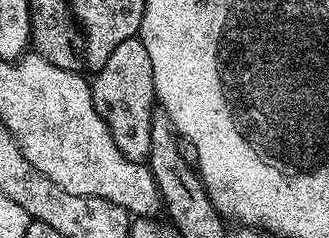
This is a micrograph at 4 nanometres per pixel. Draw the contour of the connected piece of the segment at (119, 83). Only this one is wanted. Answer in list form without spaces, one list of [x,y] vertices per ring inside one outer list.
[[[126,40],[109,54],[109,62],[94,73],[95,80],[90,81],[91,101],[101,114],[117,150],[130,160],[146,161],[149,154],[149,132],[151,115],[157,111],[155,87],[153,86],[153,62],[149,62],[149,50],[145,50],[142,40]]]

